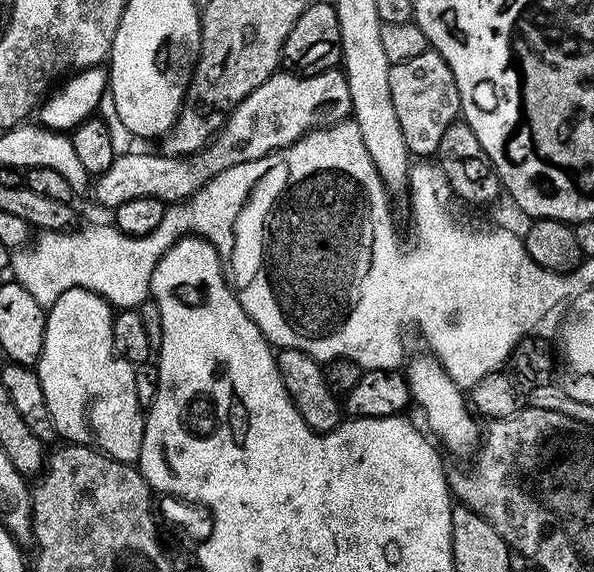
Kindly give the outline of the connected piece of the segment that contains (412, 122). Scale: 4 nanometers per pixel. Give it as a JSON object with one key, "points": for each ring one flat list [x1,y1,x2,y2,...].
{"points":[[426,51,422,55,414,55,414,59,406,59,402,73,408,76,408,85,393,84,394,110,397,111,408,152,420,156,417,158,428,159,438,151,438,143,442,143,446,127,458,120,458,98,452,82,452,72,439,53]]}

